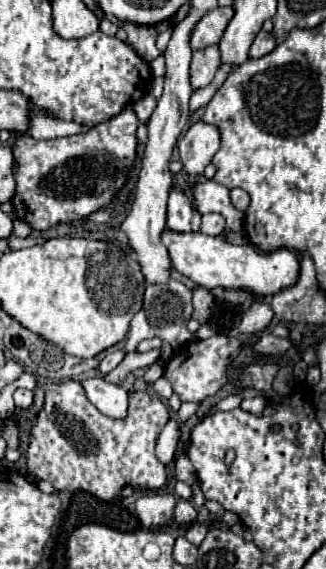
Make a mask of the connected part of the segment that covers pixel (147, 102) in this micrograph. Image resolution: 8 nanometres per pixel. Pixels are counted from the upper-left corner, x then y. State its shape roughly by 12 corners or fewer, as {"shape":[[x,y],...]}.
{"shape":[[146,94],[134,102],[134,112],[140,124],[146,124],[156,98]]}

